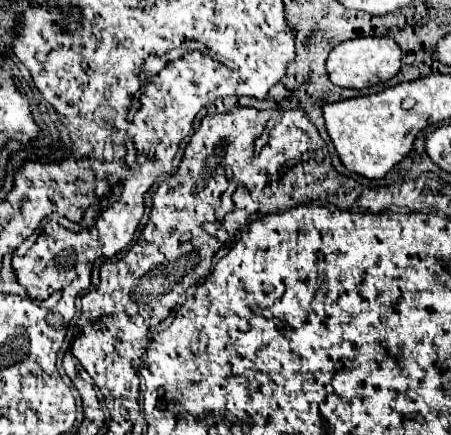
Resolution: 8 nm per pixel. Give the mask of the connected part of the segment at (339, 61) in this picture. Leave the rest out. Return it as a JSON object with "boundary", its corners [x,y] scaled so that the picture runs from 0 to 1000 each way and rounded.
{"boundary":[[[834,83],[785,87],[785,92],[763,92],[741,106],[741,115],[732,120],[723,138],[723,166],[736,193],[758,198],[758,202],[798,207],[834,189],[856,189],[874,170],[882,170],[887,133],[891,133],[891,120],[878,106],[878,97],[865,87],[834,87]]]}

